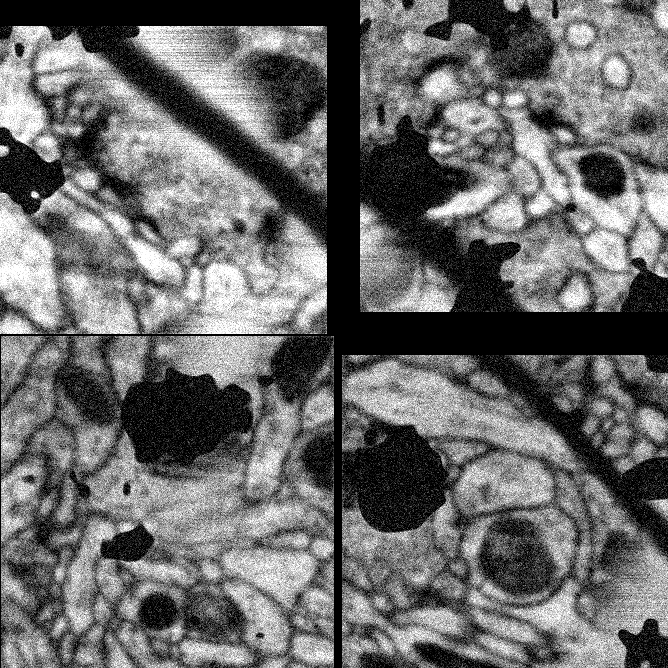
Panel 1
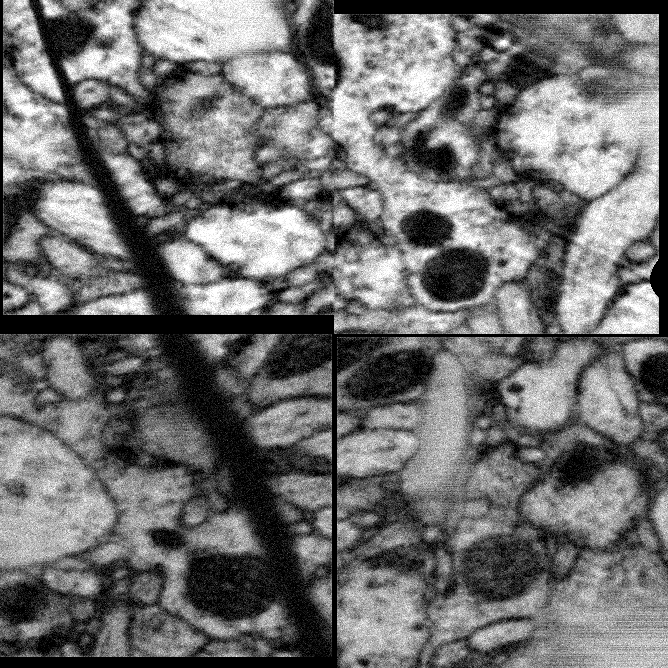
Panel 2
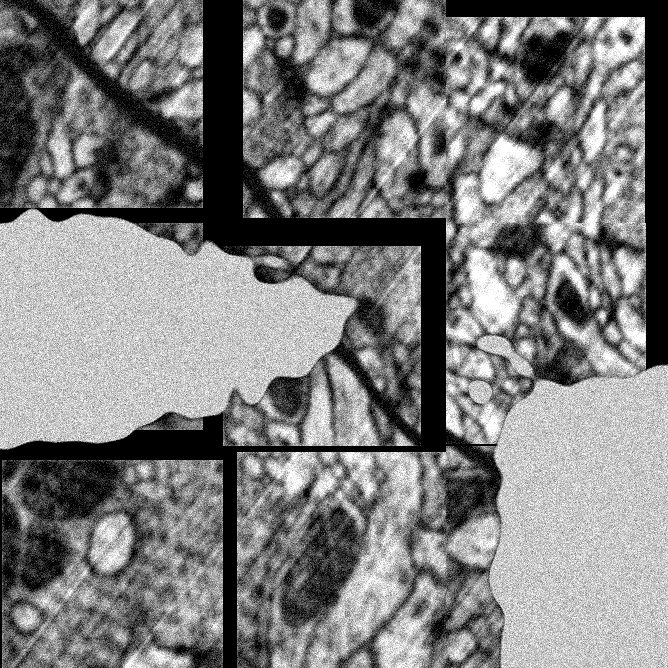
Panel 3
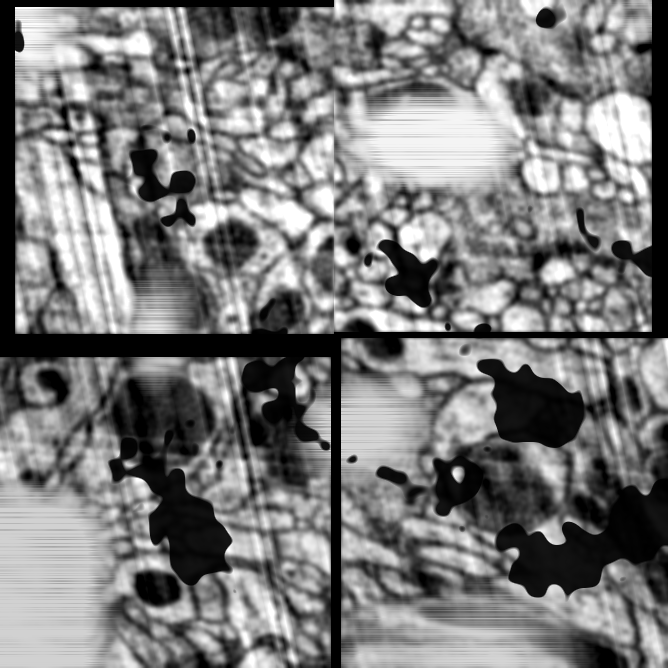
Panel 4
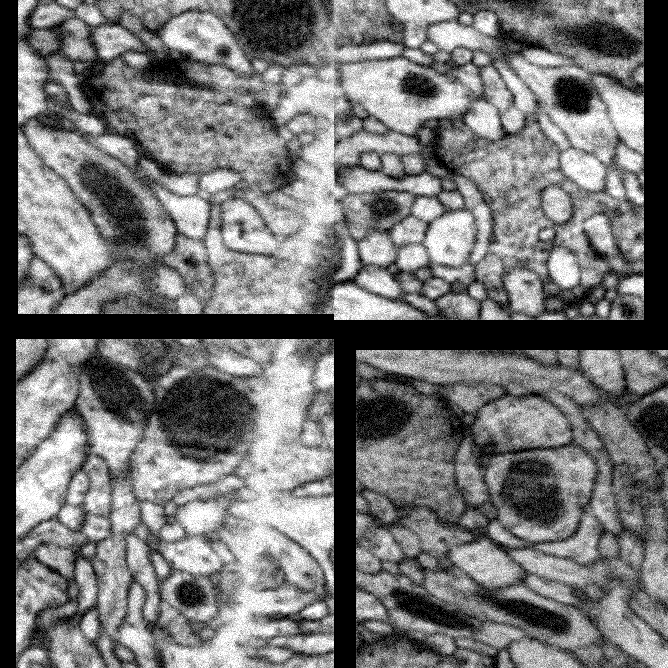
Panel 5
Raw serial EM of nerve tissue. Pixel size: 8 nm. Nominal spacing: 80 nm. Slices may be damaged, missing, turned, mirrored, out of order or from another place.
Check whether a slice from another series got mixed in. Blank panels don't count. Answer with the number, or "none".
2

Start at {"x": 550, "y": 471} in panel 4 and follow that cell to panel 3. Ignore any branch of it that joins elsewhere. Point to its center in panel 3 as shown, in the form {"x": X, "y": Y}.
{"x": 445, "y": 135}

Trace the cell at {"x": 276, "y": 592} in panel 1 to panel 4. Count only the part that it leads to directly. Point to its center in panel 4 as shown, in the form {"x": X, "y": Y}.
{"x": 250, "y": 545}

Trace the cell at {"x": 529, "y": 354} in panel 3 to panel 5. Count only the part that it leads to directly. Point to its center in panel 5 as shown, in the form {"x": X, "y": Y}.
{"x": 303, "y": 570}

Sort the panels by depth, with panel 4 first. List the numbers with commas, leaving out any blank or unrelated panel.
4, 1, 5, 3

